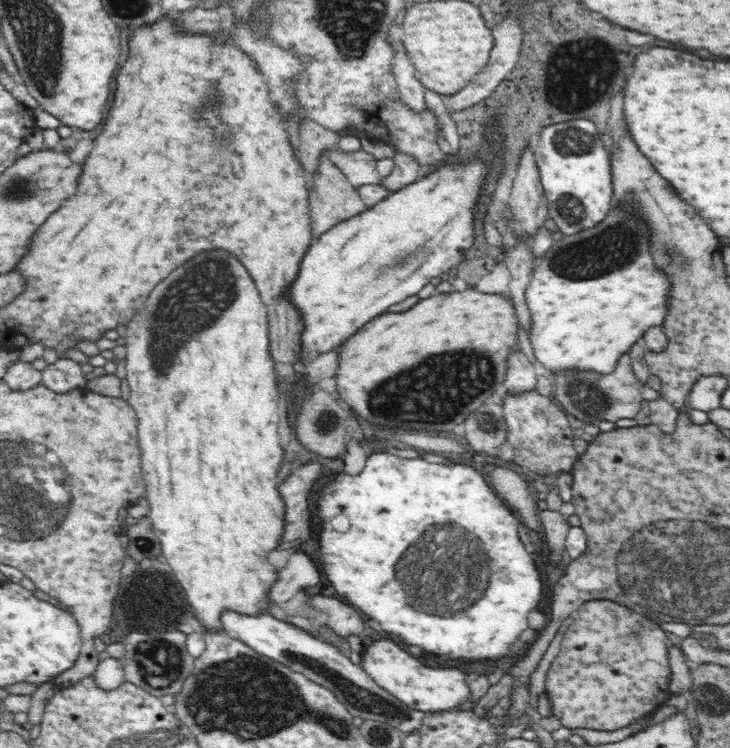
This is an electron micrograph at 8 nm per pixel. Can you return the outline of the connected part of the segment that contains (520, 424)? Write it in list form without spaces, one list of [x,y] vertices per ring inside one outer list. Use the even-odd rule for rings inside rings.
[[[535,388],[521,393],[508,391],[503,397],[502,407],[507,426],[506,440],[514,447],[516,464],[536,474],[547,474],[548,480],[559,472],[570,472],[579,454],[572,445],[575,437],[567,413],[563,413],[554,401],[542,396]]]

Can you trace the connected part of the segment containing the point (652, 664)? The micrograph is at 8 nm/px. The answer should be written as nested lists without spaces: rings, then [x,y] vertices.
[[[596,600],[586,602],[579,607],[580,616],[573,616],[574,623],[568,627],[565,632],[564,648],[560,652],[560,656],[553,661],[552,668],[549,669],[546,678],[546,693],[549,700],[553,704],[553,714],[562,721],[562,726],[566,728],[592,728],[592,730],[618,730],[624,726],[634,726],[634,722],[638,722],[638,718],[646,718],[647,715],[653,714],[663,706],[663,703],[671,696],[670,687],[670,661],[668,658],[669,651],[666,647],[666,634],[661,629],[660,624],[652,622],[650,619],[641,614],[632,611],[626,606],[614,603],[610,600]]]

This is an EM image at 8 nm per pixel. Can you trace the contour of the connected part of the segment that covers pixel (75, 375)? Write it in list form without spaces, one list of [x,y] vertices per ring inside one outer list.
[[[59,358],[41,370],[42,383],[55,393],[66,393],[70,389],[86,388],[87,368],[71,359]]]

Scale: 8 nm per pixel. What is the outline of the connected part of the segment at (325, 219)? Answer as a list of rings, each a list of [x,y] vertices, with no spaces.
[[[338,144],[319,152],[317,167],[309,177],[308,209],[311,218],[311,235],[314,240],[320,238],[322,234],[330,230],[334,225],[354,218],[354,216],[369,208],[369,206],[366,206],[366,203],[361,200],[355,187],[347,180],[346,175],[342,173],[342,169],[338,169],[338,167],[334,165],[334,161],[330,161],[330,152],[332,150],[339,150]]]

